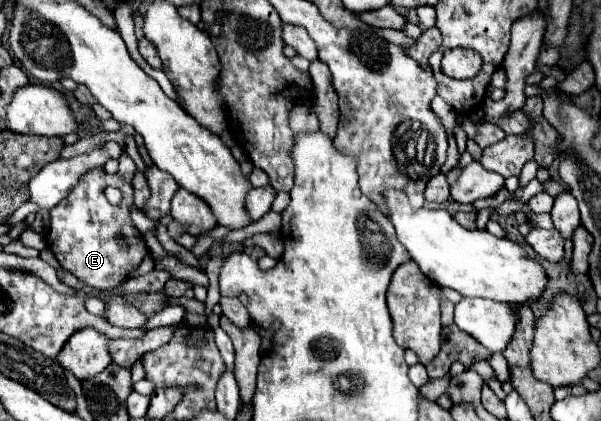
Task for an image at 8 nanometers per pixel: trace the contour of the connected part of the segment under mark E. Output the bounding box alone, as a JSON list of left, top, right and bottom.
[47,152,147,288]

